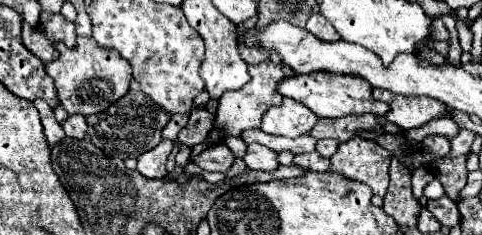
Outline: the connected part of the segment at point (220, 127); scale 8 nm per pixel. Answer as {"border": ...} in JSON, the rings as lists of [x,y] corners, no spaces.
{"border":[[[267,59],[259,65],[251,65],[249,75],[251,75],[251,81],[245,87],[241,87],[239,91],[227,91],[219,99],[219,107],[217,107],[217,113],[215,113],[215,129],[221,135],[219,135],[217,143],[225,143],[227,135],[239,137],[245,129],[257,129],[261,125],[263,111],[267,111],[267,107],[281,103],[281,95],[275,91],[277,81],[293,75],[293,71],[285,63],[273,63],[271,59]]]}

